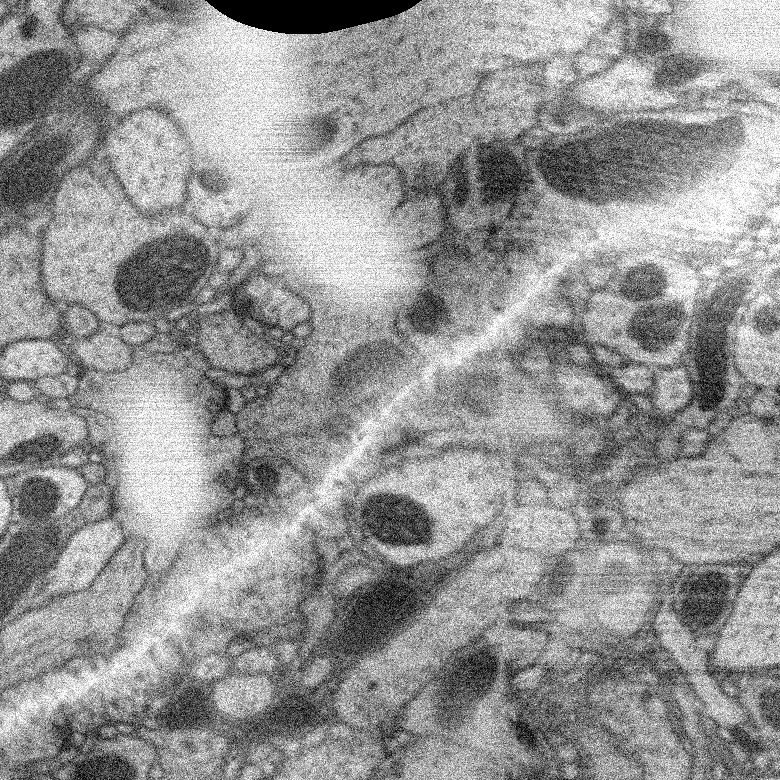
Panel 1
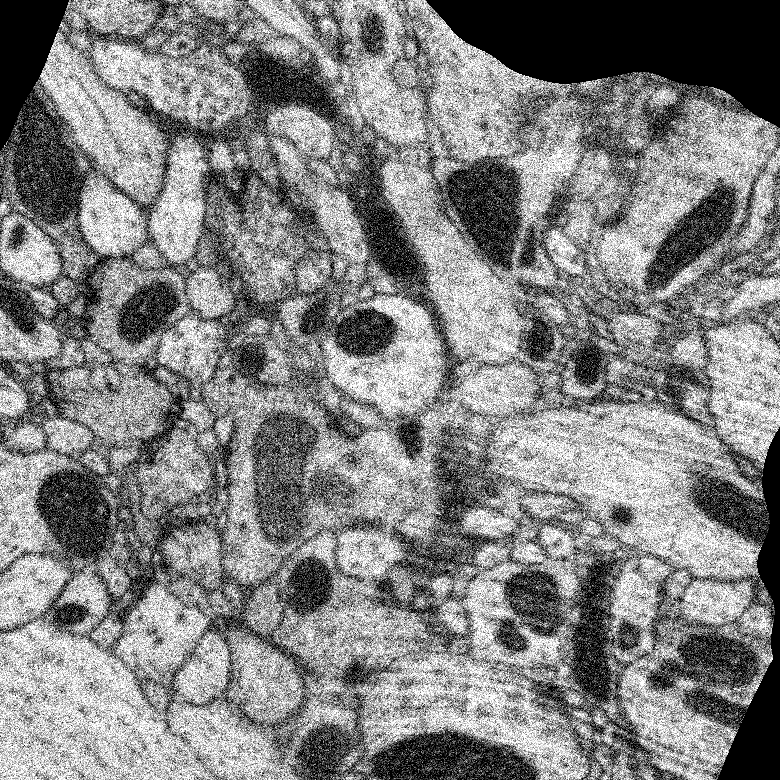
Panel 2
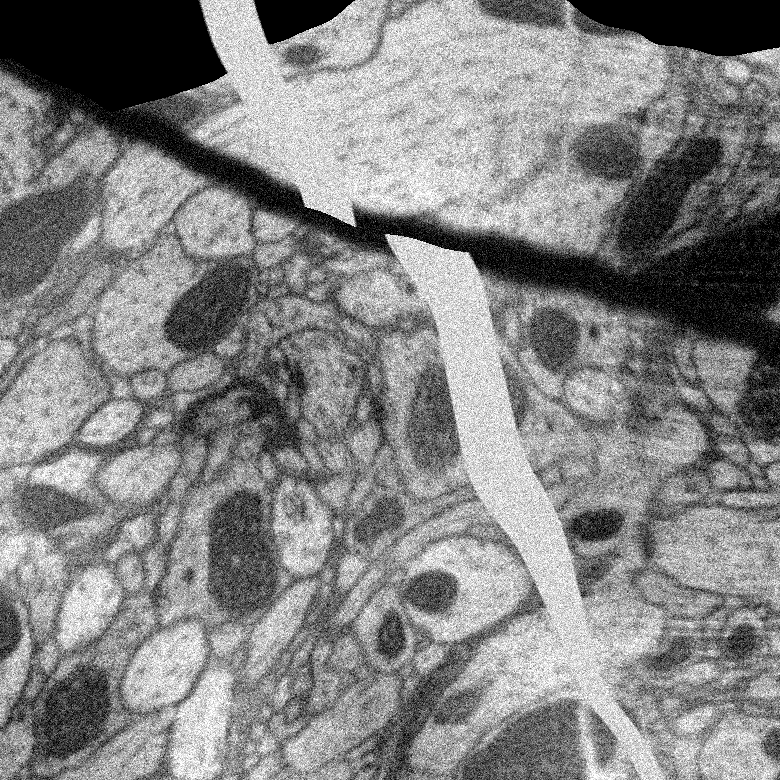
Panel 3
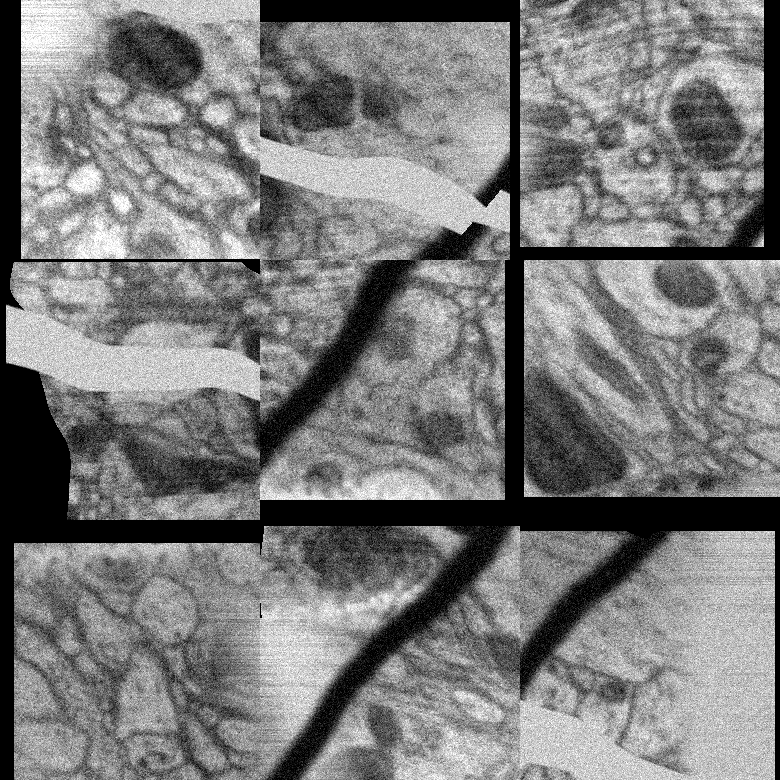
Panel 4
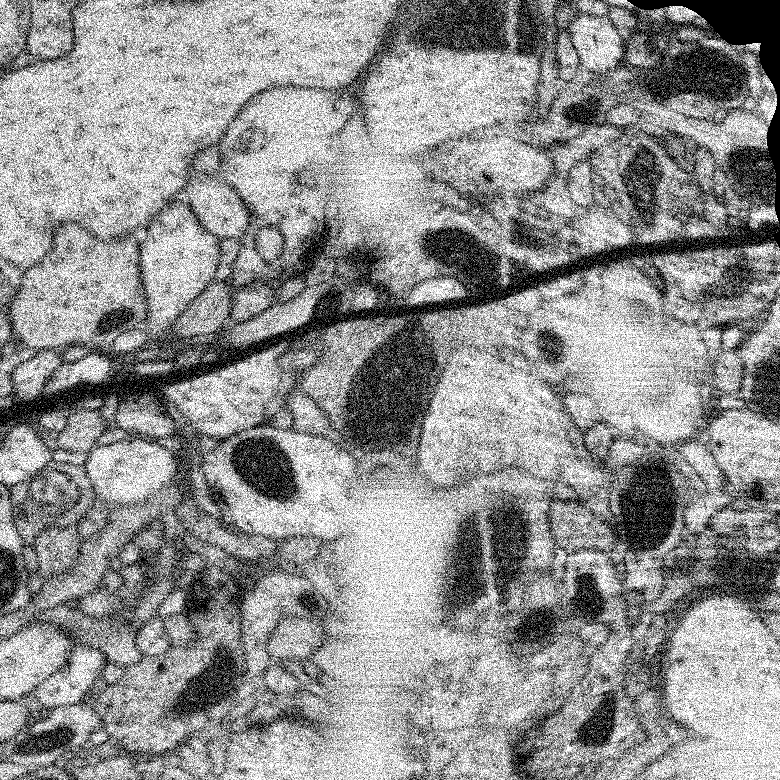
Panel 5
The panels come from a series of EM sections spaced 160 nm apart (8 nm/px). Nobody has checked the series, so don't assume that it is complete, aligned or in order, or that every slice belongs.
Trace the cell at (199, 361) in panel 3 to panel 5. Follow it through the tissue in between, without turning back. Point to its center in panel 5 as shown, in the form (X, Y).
(208, 313)

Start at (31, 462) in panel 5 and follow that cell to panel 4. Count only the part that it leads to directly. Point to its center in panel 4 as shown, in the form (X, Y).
(243, 567)

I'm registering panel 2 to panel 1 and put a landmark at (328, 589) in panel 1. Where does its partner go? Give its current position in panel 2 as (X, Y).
(348, 246)

